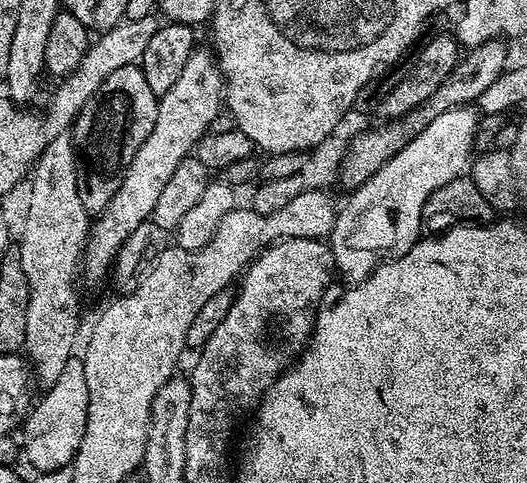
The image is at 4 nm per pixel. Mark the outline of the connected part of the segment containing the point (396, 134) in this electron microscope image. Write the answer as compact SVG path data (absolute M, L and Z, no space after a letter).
M501 38L488 40L485 44L469 48L463 54L454 71L447 77L446 82L442 83L442 86L434 91L430 99L426 99L414 112L399 118L399 121L385 122L385 127L375 128L373 126L360 132L348 146L347 154L340 166L339 184L343 184L350 191L356 189L370 175L376 174L398 150L406 145L410 138L424 131L434 119L442 115L443 111L461 108L477 102L486 88L490 87L490 84L504 73L506 53L507 42Z

